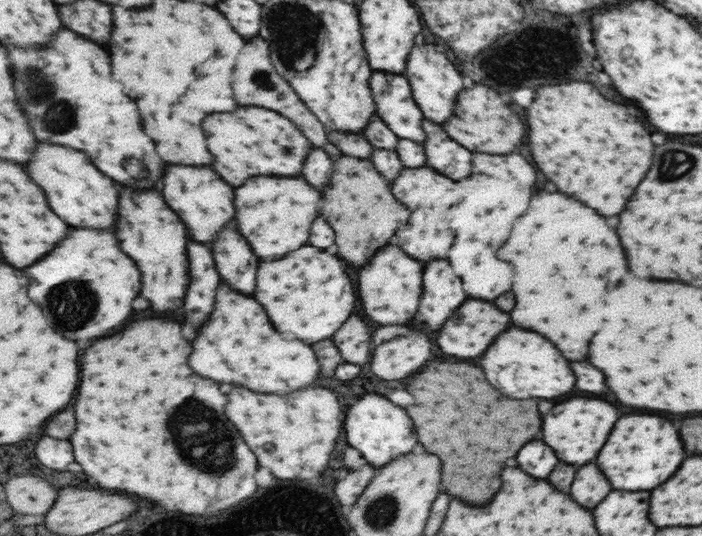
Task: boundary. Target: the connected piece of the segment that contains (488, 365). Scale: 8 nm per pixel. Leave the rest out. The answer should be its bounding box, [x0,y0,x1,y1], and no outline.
[479,328,605,400]

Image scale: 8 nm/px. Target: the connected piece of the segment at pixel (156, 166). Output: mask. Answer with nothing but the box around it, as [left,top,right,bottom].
[9,28,167,190]

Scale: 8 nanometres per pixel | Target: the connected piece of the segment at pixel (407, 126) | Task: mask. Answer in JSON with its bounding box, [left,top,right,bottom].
[373,72,425,142]

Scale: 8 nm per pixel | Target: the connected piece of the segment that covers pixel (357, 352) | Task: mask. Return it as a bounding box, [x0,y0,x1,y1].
[333,316,371,364]

